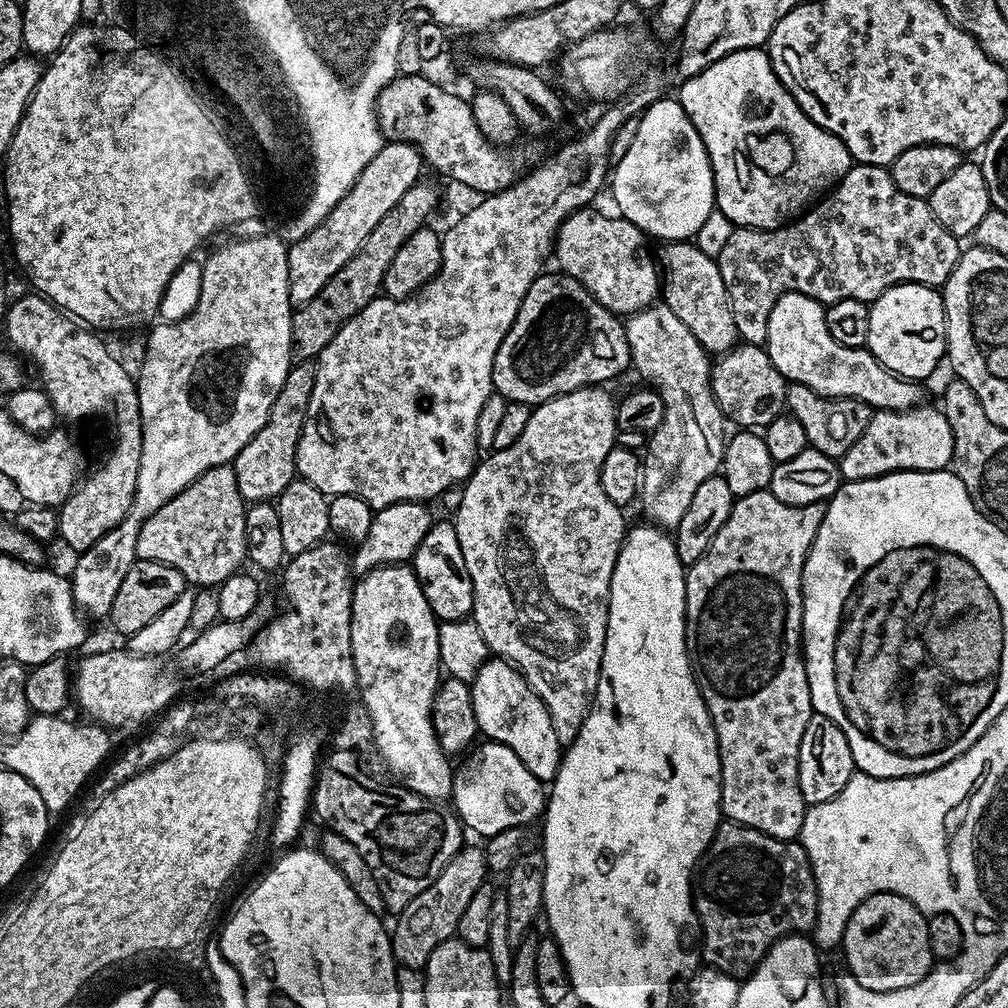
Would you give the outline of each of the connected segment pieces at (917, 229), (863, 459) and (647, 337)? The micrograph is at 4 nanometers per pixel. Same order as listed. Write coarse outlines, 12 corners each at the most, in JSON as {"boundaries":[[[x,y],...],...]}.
{"boundaries":[[[853,163],[718,263],[737,337],[787,292],[827,306],[943,286],[961,241],[887,167]],[[939,407],[877,411],[839,457],[845,481],[943,472],[954,434]],[[667,304],[623,321],[659,392],[638,504],[674,530],[724,462],[710,353]]]}

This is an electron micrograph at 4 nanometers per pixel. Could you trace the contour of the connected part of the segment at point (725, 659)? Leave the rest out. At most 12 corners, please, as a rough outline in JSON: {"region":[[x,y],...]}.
{"region":[[739,497],[684,577],[723,819],[806,811],[804,563],[823,503]]}

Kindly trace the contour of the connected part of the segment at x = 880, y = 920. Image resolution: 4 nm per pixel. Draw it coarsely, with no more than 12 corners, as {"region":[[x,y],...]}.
{"region":[[899,892],[846,922],[847,971],[866,990],[914,986],[934,966],[925,913]]}

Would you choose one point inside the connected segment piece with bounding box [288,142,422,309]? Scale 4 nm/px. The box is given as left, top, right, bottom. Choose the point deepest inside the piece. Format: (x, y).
(314, 259)

